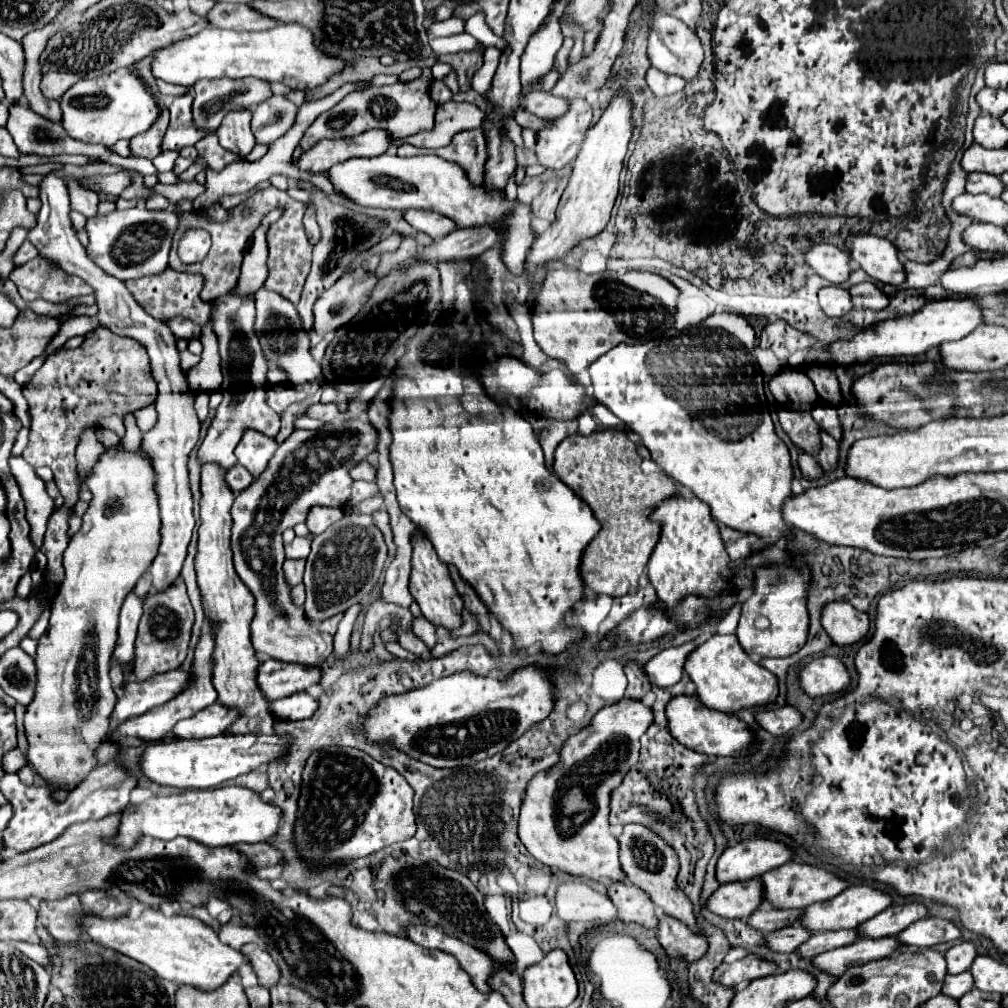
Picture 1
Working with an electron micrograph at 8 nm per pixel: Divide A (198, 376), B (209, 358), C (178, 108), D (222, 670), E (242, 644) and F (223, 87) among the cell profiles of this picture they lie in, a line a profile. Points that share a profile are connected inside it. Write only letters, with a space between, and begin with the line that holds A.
A B
C
D E
F

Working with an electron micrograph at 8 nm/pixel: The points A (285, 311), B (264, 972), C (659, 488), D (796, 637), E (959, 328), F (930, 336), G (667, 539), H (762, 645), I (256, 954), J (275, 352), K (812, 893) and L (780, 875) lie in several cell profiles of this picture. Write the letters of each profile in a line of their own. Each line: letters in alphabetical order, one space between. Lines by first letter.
A J
B I
C
D H
E F
G
K L

